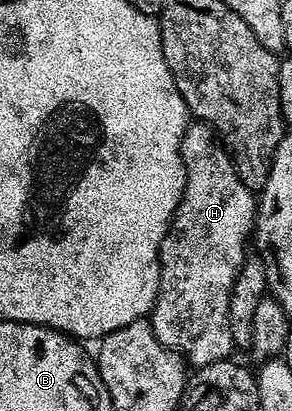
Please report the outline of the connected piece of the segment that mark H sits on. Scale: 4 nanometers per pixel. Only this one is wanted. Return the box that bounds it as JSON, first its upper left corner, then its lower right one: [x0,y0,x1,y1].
[149,120,257,368]

